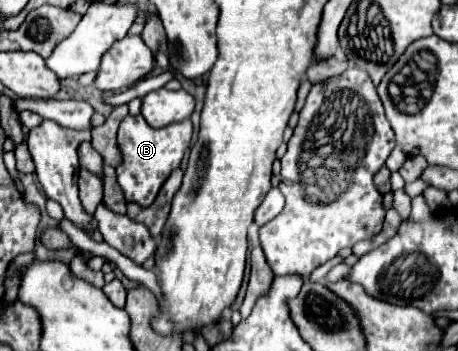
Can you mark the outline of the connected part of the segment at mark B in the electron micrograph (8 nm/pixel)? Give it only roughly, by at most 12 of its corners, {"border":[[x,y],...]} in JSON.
{"border":[[192,122],[118,128],[116,180],[150,206],[192,140]]}

